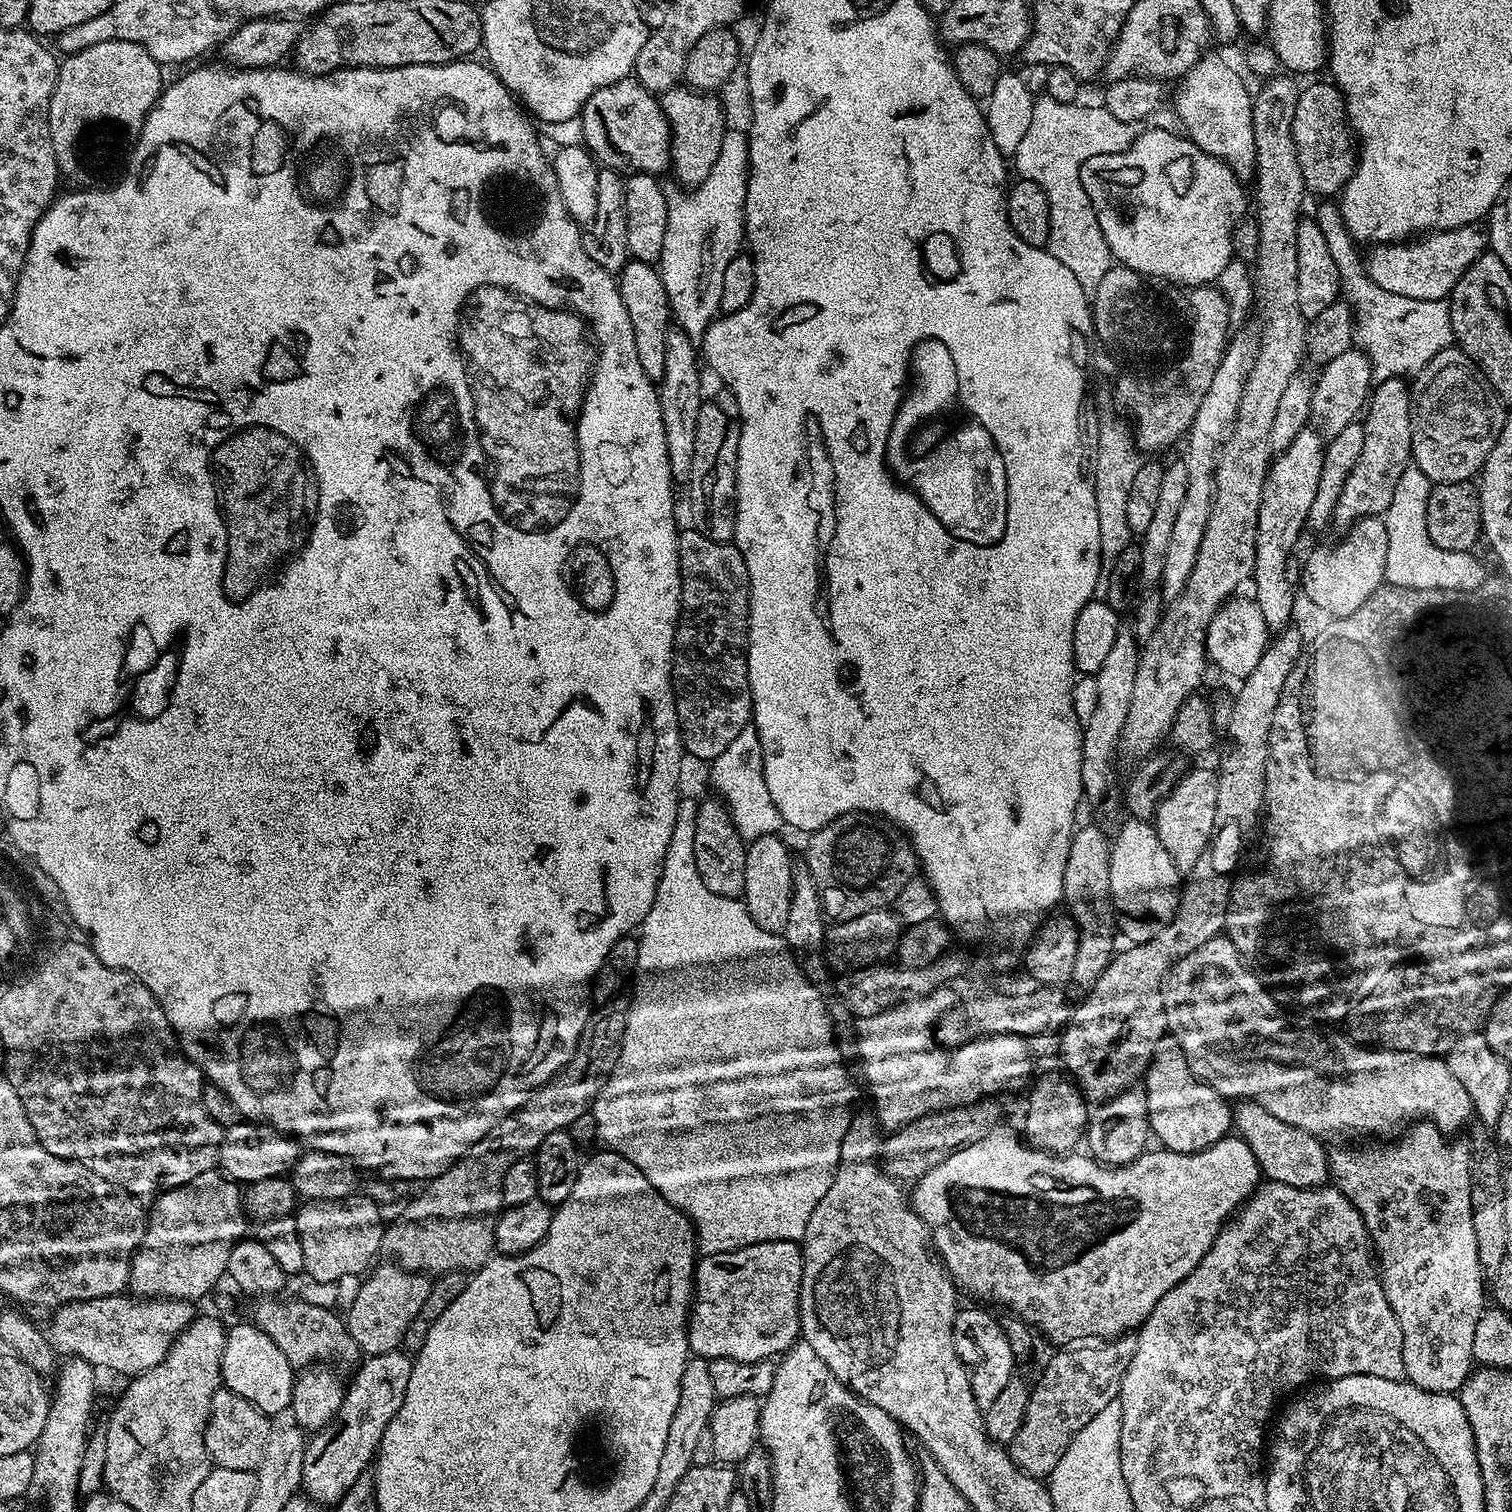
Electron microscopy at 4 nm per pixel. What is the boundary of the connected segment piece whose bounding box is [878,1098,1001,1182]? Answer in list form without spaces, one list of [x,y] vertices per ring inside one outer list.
[[[985,1098],[961,1108],[931,1112],[895,1129],[880,1142],[878,1159],[882,1171],[900,1182],[921,1180],[926,1173],[934,1170],[934,1166],[938,1166],[938,1162],[946,1162],[950,1154],[954,1154],[959,1148],[965,1148],[967,1144],[978,1142],[986,1133],[997,1127],[1001,1123],[1000,1102],[996,1098]]]

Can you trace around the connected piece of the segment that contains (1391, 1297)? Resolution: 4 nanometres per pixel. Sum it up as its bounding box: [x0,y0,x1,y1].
[1328,1118,1486,1393]

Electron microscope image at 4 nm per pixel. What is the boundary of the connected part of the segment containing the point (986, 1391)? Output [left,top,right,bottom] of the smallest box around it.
[954,1307,1014,1410]

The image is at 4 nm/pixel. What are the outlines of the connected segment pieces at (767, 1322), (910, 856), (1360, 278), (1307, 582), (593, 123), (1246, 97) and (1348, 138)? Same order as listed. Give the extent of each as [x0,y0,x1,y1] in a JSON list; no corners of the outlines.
[[688,1241,804,1362],[807,812,918,921],[1314,202,1456,381],[1303,516,1386,618],[580,78,672,174],[1175,58,1256,178],[1292,83,1357,198]]

